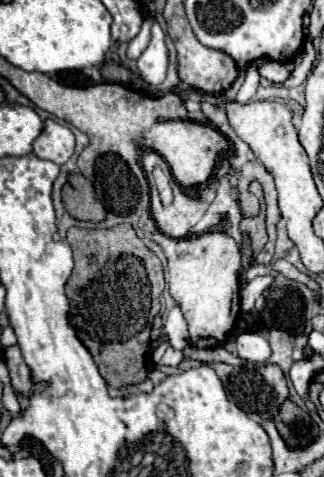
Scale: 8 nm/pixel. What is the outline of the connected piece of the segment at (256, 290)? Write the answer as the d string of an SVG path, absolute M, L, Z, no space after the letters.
M271 274L259 276L259 278L251 280L251 282L247 282L247 284L241 288L241 308L251 308L253 302L255 302L255 298L257 298L259 294L263 294L267 288L271 288L273 284L275 284L275 278L273 278Z

